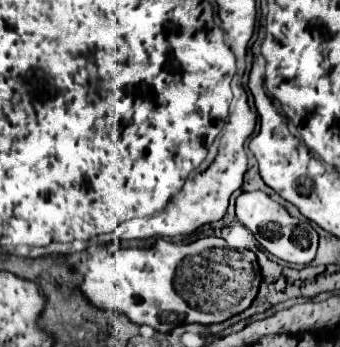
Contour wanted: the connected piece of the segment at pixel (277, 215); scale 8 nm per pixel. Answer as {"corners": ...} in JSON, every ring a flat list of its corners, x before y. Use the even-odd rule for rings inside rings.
{"corners":[[244,192,236,198,236,218,254,234,258,244,272,256,290,264,310,264,316,256,318,234,308,222,292,218,286,208,268,198,264,192]]}

